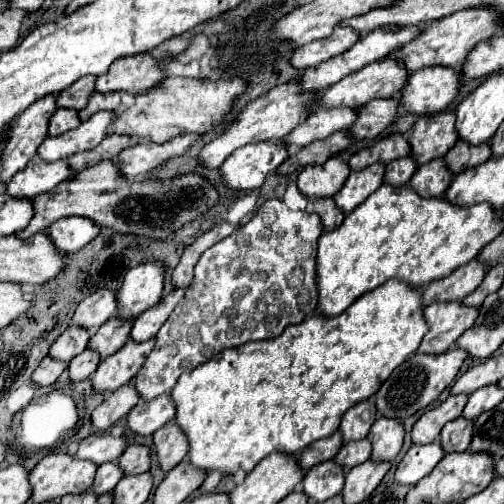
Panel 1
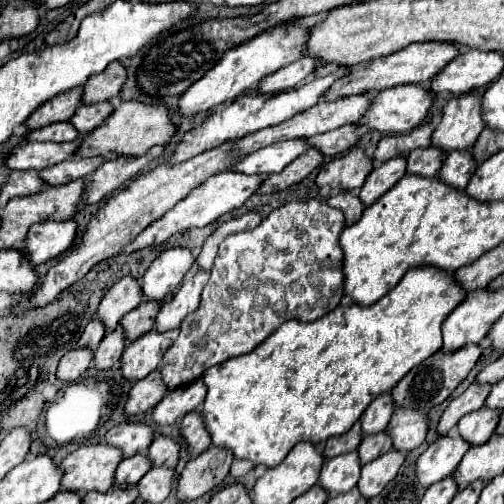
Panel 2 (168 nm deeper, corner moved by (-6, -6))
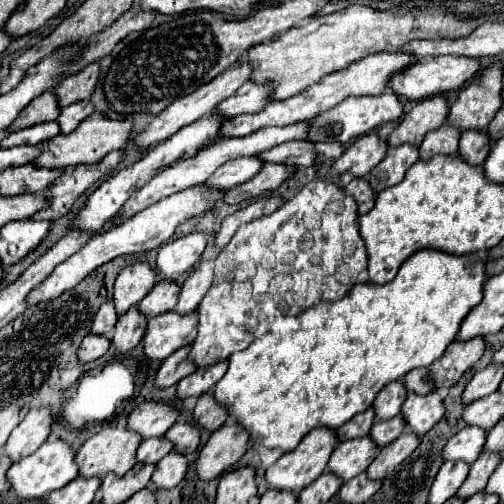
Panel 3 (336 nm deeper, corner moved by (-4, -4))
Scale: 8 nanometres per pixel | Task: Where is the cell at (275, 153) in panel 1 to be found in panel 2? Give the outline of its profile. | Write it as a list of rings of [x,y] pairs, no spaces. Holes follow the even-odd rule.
[[[221,171],[221,173],[213,175],[211,179],[207,179],[203,185],[199,185],[195,191],[191,191],[183,201],[179,201],[161,219],[157,219],[147,229],[143,229],[123,251],[131,253],[131,251],[137,251],[137,249],[143,249],[149,245],[159,245],[159,243],[167,241],[173,233],[179,233],[179,231],[191,229],[191,227],[205,227],[211,221],[215,221],[217,217],[221,217],[223,213],[239,209],[259,189],[259,185],[263,181],[265,181],[265,175],[245,175],[239,171]]]

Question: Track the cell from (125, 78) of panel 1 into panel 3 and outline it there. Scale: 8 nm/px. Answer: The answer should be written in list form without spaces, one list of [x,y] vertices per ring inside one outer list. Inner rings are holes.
[[[91,63],[85,69],[81,69],[79,73],[65,77],[61,81],[61,85],[57,85],[57,89],[53,89],[57,95],[59,107],[67,107],[71,103],[89,99],[97,85],[97,79],[99,79],[99,63]]]

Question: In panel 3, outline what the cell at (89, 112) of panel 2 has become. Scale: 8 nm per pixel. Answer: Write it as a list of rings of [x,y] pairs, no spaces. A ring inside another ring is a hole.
[[[79,101],[79,103],[73,103],[69,107],[63,107],[61,109],[61,115],[57,117],[57,123],[61,127],[61,133],[63,135],[71,133],[91,113],[93,113],[93,103],[91,101]]]

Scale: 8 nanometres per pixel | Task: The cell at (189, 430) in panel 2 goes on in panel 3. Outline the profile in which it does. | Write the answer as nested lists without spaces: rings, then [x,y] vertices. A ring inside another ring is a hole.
[[[207,391],[205,395],[201,395],[199,401],[197,401],[197,405],[195,405],[195,409],[193,409],[195,423],[199,427],[211,431],[211,433],[217,431],[225,423],[227,417],[229,417],[227,409],[215,401],[213,391]]]

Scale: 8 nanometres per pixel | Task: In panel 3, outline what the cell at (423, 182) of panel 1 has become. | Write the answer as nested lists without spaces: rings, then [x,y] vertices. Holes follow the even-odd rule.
[[[467,129],[461,133],[461,141],[459,141],[459,155],[463,159],[467,159],[471,165],[483,163],[487,159],[491,151],[491,139],[487,135],[487,131],[479,129]]]

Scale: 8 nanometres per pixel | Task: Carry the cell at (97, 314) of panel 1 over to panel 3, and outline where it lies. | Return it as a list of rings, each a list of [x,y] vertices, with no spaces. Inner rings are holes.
[[[133,263],[125,267],[115,281],[113,301],[117,305],[117,315],[123,315],[129,307],[137,305],[155,283],[155,271],[149,267],[149,263]]]

